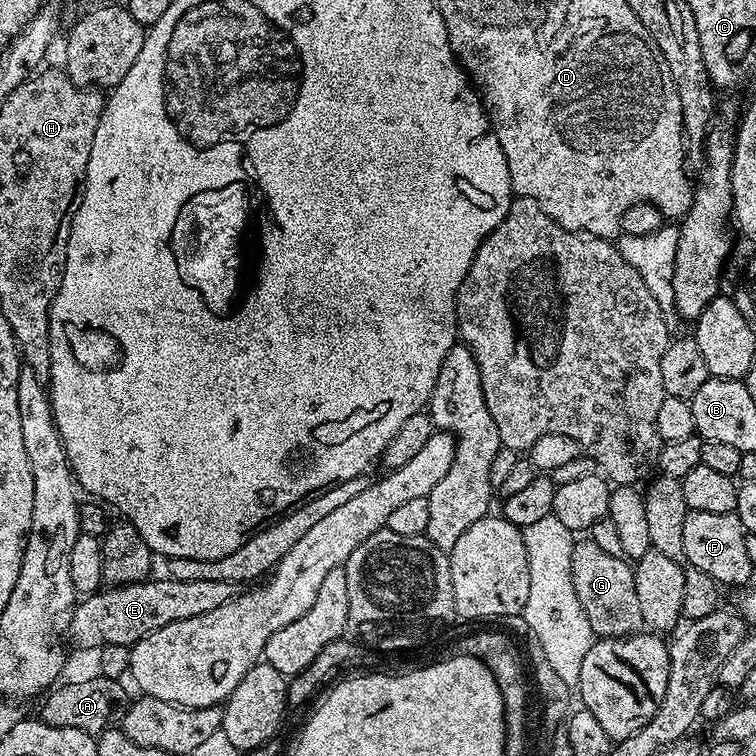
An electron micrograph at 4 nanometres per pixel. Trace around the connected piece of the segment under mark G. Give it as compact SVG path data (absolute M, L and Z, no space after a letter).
M584 538L581 544L580 541L573 543L570 570L574 582L574 594L578 594L578 602L590 622L593 637L630 636L641 631L644 619L642 609L638 607L638 593L634 590L634 568L624 556L606 554L602 546L598 546L590 538Z

